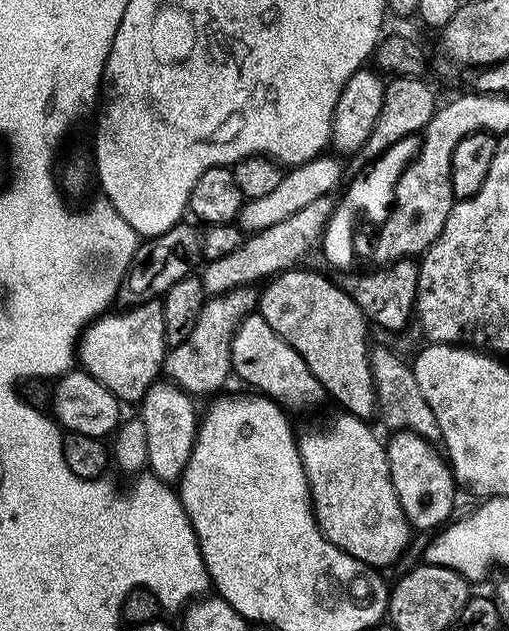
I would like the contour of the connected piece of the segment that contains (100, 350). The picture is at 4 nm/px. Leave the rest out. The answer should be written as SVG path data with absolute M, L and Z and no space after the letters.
M159 300L133 306L122 312L123 318L119 314L111 314L112 312L104 313L80 334L77 362L86 374L105 384L105 388L109 388L109 392L113 392L113 396L119 399L120 403L139 404L142 403L145 392L149 392L151 385L160 381L163 374L163 359L167 357L169 349L165 340L165 312L163 303Z

